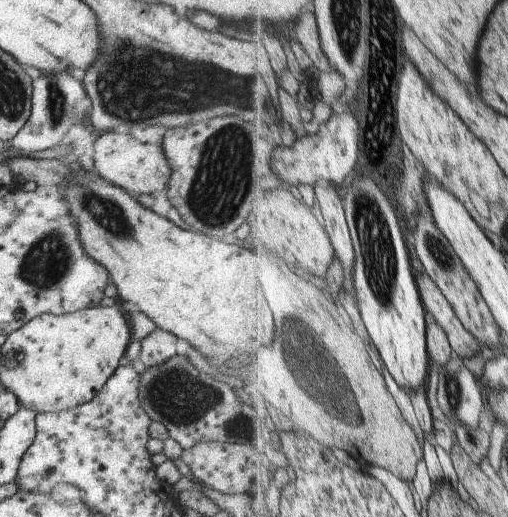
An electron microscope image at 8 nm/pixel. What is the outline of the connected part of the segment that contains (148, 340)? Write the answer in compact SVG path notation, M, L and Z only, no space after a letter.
M154 328L146 338L140 340L141 353L139 354L145 368L160 366L162 362L170 360L176 355L176 344L178 338L161 328Z

